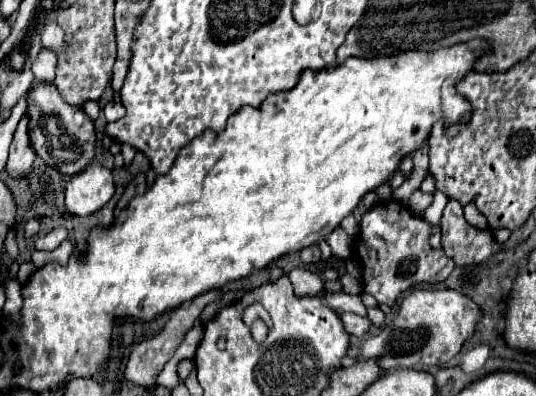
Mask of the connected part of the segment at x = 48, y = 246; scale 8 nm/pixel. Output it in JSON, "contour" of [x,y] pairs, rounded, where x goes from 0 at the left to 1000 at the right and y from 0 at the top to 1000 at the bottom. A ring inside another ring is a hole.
{"contour":[[[106,573],[106,578],[91,583],[91,588],[80,593],[80,598],[69,598],[69,604],[65,604],[65,629],[103,634],[118,604],[125,604],[125,578],[121,578],[121,573]]]}

